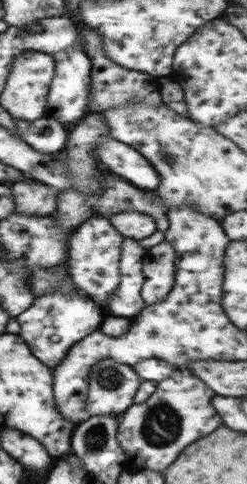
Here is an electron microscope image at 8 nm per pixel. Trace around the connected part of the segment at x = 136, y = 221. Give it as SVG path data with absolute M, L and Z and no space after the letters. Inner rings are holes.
M125 211L107 219L121 235L135 240L145 239L158 230L153 217L139 211Z

